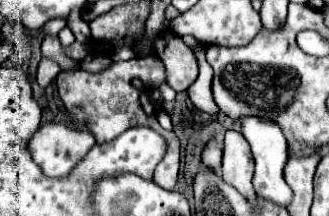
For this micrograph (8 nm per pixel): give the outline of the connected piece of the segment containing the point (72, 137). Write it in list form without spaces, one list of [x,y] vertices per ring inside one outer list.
[[[45,122],[31,136],[31,140],[27,144],[33,162],[37,166],[41,166],[41,170],[43,170],[45,176],[53,176],[53,178],[65,178],[65,176],[69,176],[75,170],[75,166],[79,164],[79,160],[83,160],[93,146],[95,146],[95,138],[89,132],[73,130],[73,128],[67,128],[65,124],[59,124],[59,122]]]

